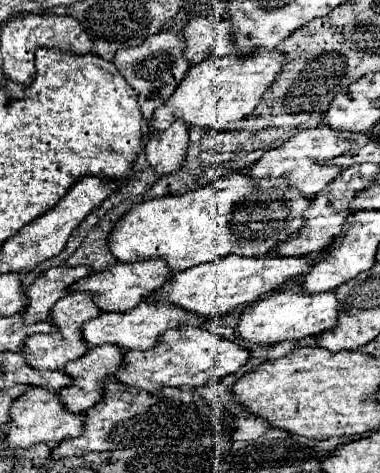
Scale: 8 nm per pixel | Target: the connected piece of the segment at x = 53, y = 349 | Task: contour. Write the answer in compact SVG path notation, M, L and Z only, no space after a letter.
M73 292L73 294L67 294L61 300L57 300L55 308L51 310L51 316L49 316L49 322L55 324L55 332L53 334L35 334L23 342L21 354L25 356L27 366L37 368L37 370L61 370L67 362L81 358L87 352L81 326L83 326L83 322L87 322L99 314L101 314L99 308L93 304L91 294L87 294L87 292Z

